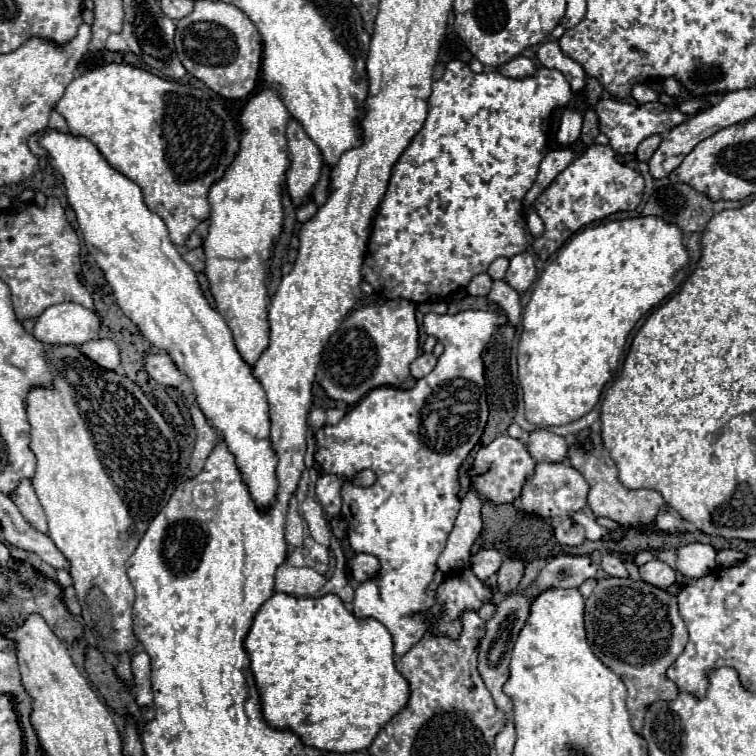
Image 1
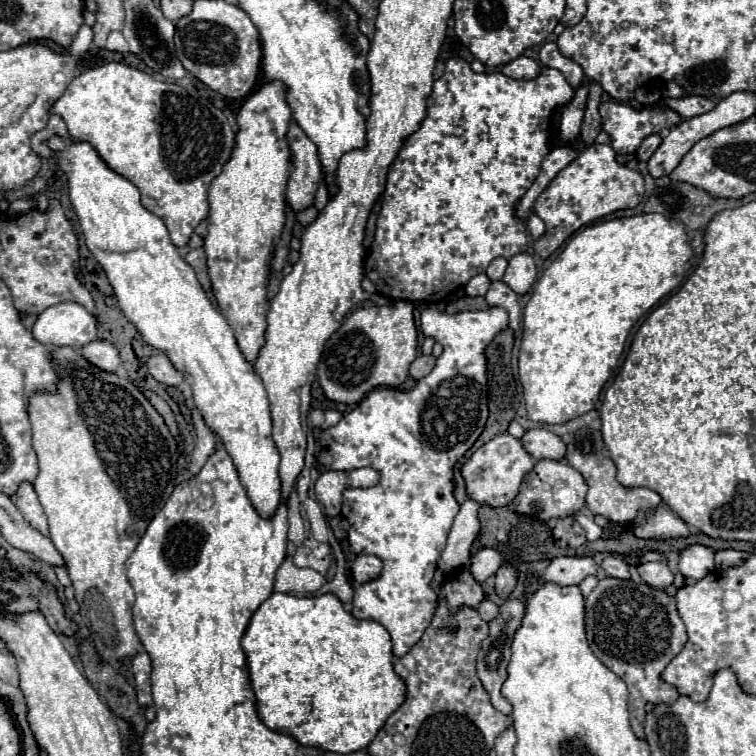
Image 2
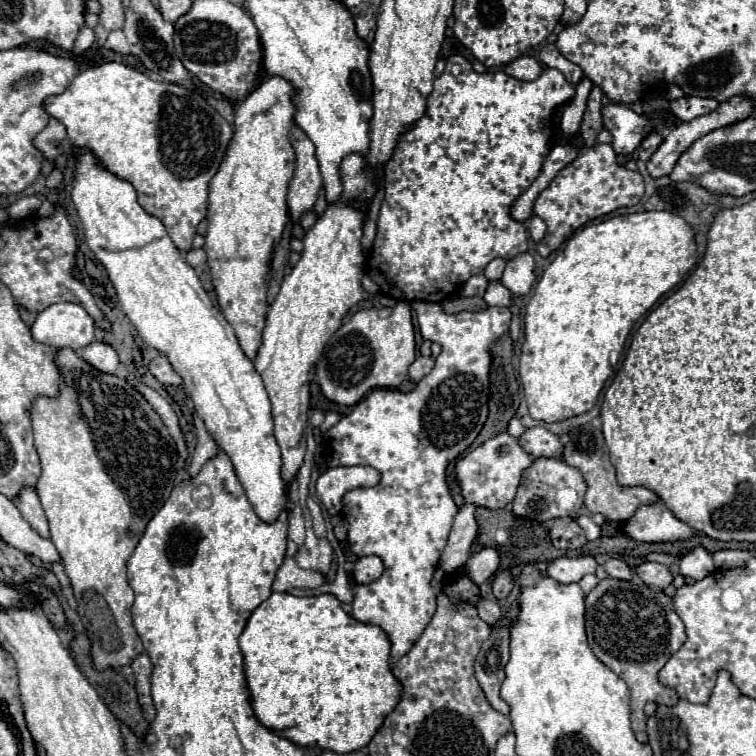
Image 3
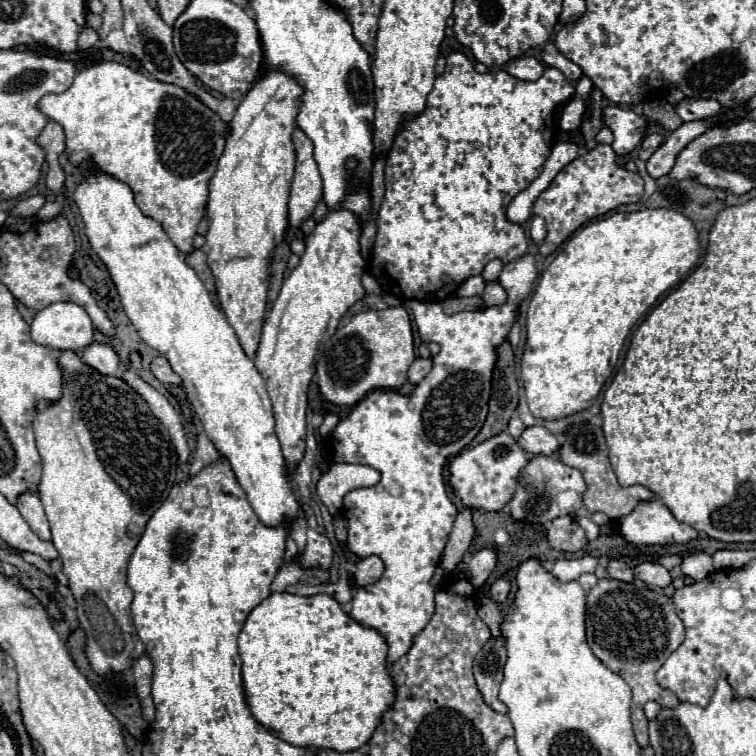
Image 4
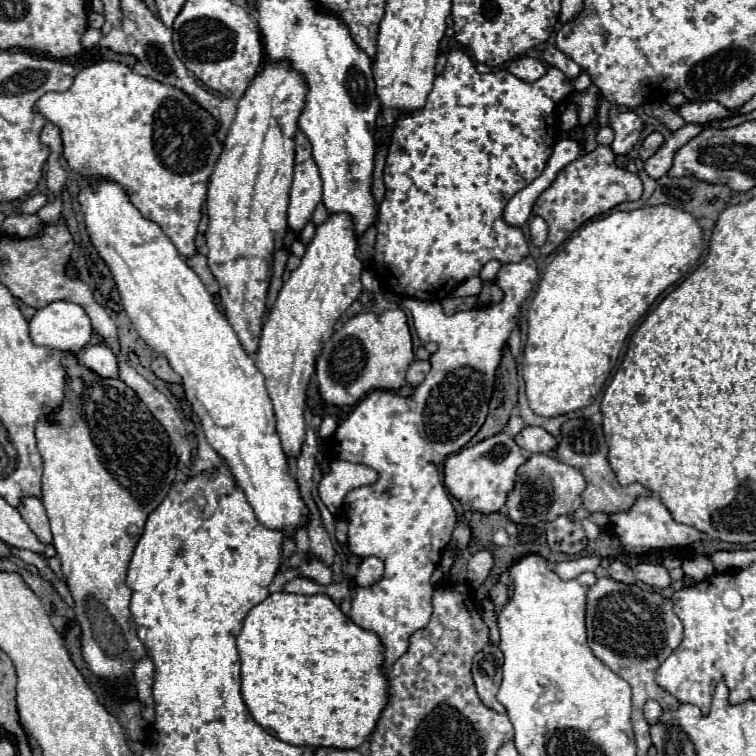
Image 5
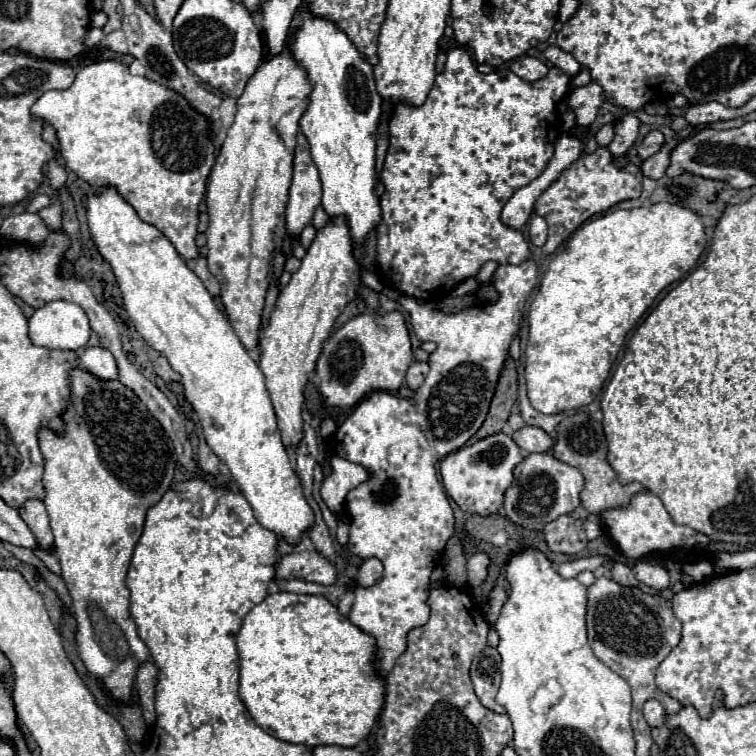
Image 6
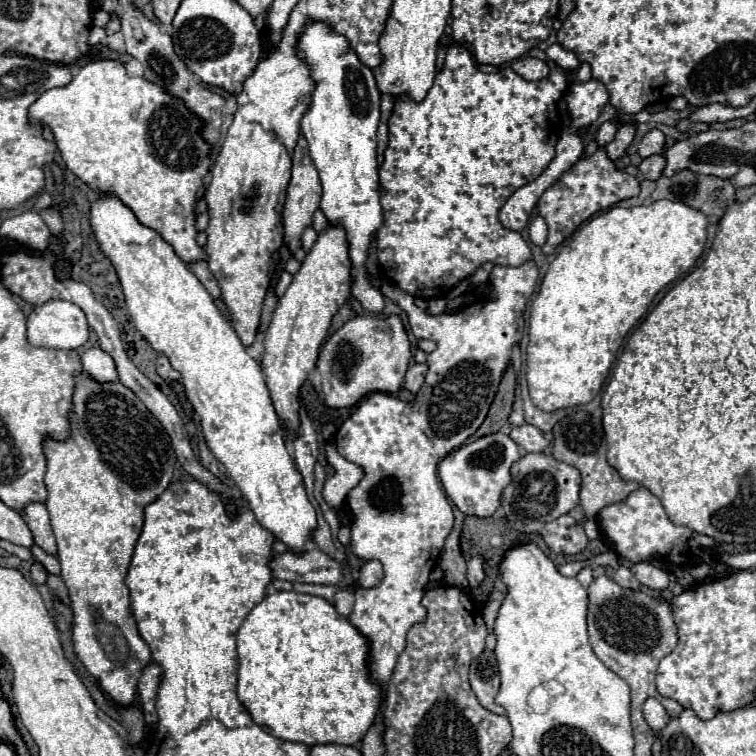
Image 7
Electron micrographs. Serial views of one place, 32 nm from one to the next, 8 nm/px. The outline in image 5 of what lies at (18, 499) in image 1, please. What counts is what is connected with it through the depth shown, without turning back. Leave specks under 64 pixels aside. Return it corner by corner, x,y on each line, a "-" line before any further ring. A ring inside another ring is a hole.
34,496
22,498
22,502
18,504
18,512
28,522
30,530
42,542
52,542
52,534
50,534
50,526
48,526
48,516
46,516
46,510
44,510
40,498
34,498

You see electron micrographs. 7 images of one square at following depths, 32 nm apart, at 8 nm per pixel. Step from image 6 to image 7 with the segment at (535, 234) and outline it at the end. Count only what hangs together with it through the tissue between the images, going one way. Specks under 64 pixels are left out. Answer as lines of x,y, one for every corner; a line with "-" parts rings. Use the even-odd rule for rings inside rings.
536,216
536,218
531,219
528,231
529,239
532,244
542,246
542,244
546,242
546,236
548,236
548,226
546,226
546,222
544,222
544,218
542,218
542,216

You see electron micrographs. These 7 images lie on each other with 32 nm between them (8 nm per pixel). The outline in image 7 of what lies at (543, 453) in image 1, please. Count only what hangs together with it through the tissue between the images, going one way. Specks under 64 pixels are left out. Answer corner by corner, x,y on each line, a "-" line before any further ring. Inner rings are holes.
524,424
524,426
516,426
510,432
510,438
524,450
524,452
544,452
550,444
550,440
546,438
546,434
542,430
538,430
536,426

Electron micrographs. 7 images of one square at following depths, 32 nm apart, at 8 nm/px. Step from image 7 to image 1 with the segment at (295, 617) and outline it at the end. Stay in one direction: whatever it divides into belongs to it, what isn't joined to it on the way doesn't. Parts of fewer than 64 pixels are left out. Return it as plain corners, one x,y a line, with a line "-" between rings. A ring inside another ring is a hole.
276,592
254,616
244,640
252,660
252,674
262,700
262,714
270,726
292,730
306,746
326,752
366,750
374,736
406,706
408,680
396,670
392,636
374,618
356,618
334,594
320,598
296,598

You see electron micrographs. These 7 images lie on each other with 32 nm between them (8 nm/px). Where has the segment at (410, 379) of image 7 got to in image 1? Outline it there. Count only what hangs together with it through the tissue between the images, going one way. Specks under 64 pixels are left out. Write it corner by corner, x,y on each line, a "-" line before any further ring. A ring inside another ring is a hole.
420,354
414,362
412,362
412,366
410,366
410,372
412,372
412,376
414,378
422,378
422,376
426,376
426,374
430,374
432,370
434,370
434,366
436,366
436,356
434,354

